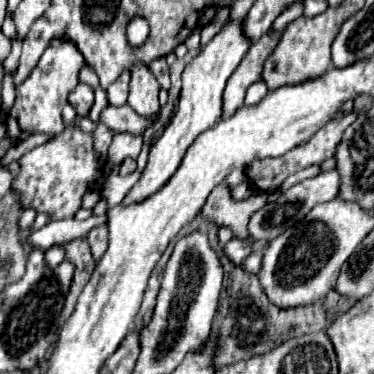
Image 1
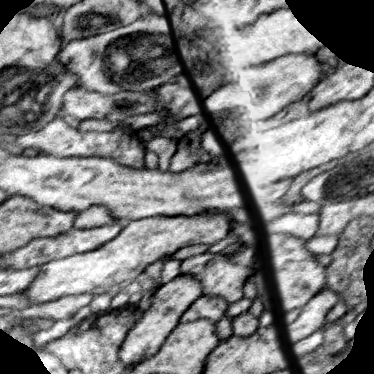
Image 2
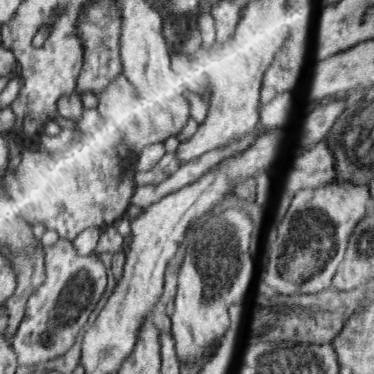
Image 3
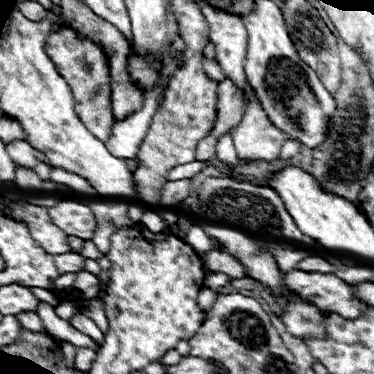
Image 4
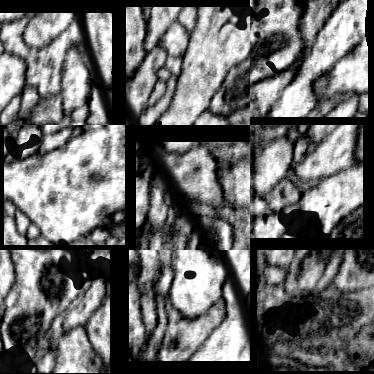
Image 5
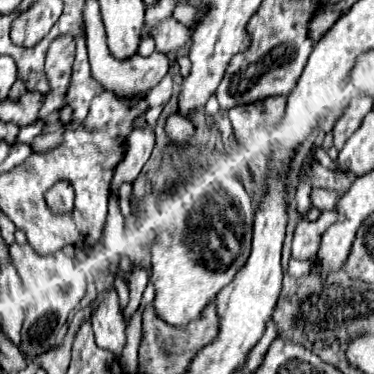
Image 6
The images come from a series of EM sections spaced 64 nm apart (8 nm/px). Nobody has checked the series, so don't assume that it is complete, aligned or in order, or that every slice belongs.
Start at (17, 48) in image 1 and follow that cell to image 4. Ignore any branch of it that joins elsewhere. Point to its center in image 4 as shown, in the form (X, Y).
(30, 320)

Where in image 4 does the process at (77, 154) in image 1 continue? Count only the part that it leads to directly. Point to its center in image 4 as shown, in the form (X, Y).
(151, 297)

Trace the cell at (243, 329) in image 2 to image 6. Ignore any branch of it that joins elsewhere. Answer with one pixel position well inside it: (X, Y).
(24, 111)

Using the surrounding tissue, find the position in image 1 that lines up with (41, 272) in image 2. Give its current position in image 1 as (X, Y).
(255, 30)

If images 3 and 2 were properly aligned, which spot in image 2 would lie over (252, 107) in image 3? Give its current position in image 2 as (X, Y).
(126, 236)

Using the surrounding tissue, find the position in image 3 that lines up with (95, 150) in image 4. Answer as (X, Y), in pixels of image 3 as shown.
(250, 93)

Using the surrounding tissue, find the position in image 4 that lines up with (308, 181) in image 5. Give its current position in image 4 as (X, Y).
(239, 57)

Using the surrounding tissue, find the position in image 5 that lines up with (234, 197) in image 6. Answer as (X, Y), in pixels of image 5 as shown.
(218, 228)

